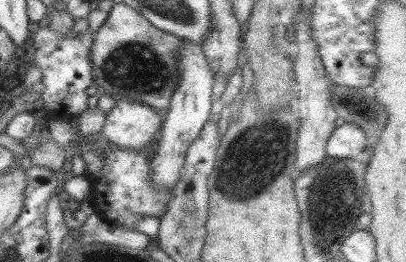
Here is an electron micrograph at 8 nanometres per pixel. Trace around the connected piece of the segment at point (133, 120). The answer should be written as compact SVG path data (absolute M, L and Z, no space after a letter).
M124 99L115 102L105 119L102 135L120 149L132 151L152 147L163 126L153 107Z

